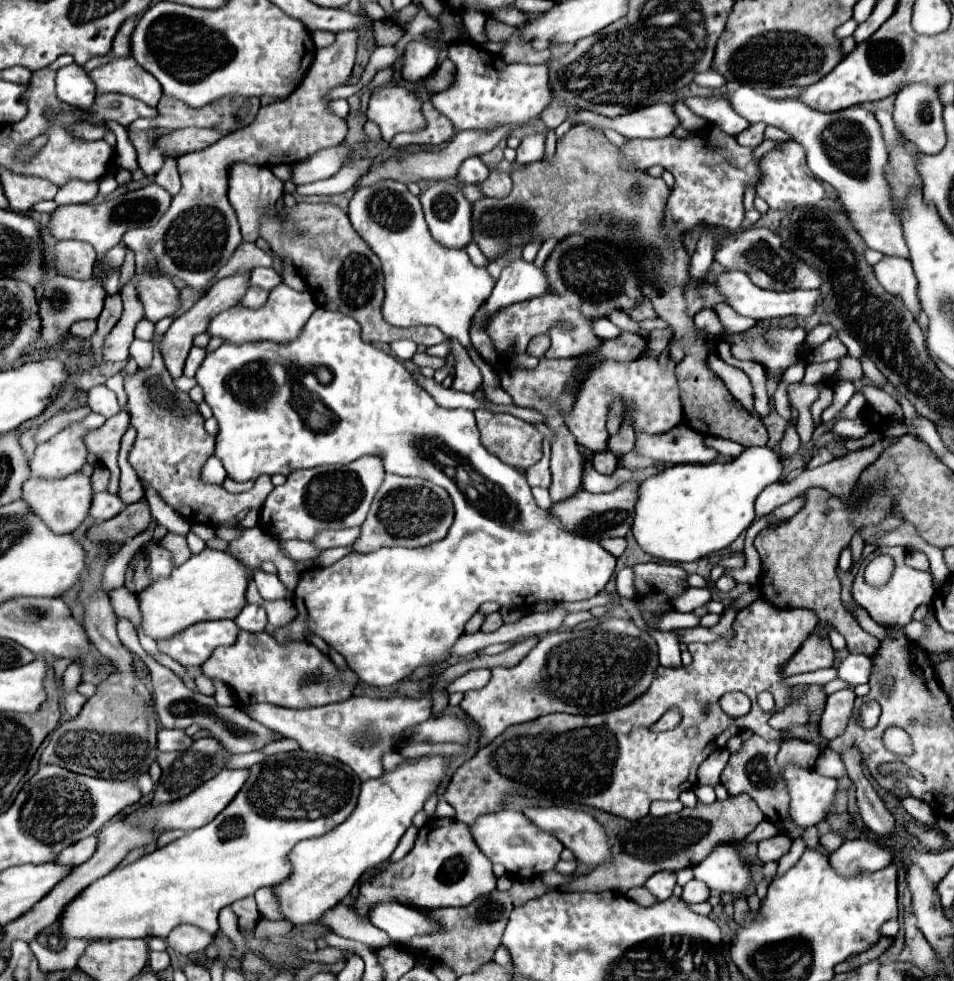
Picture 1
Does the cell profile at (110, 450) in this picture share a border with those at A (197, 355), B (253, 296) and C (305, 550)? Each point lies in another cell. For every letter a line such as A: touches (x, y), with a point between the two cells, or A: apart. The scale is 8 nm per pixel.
A: apart
B: apart
C: apart

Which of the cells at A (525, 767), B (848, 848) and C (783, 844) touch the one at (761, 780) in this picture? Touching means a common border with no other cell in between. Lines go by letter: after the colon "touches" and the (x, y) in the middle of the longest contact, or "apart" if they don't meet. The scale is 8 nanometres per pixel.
A: touches (763, 738)
B: apart
C: touches (785, 834)

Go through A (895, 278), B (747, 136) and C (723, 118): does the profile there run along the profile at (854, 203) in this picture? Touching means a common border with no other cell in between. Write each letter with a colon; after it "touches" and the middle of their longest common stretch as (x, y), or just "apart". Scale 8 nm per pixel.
A: touches (896, 256)
B: touches (758, 121)
C: touches (734, 109)

